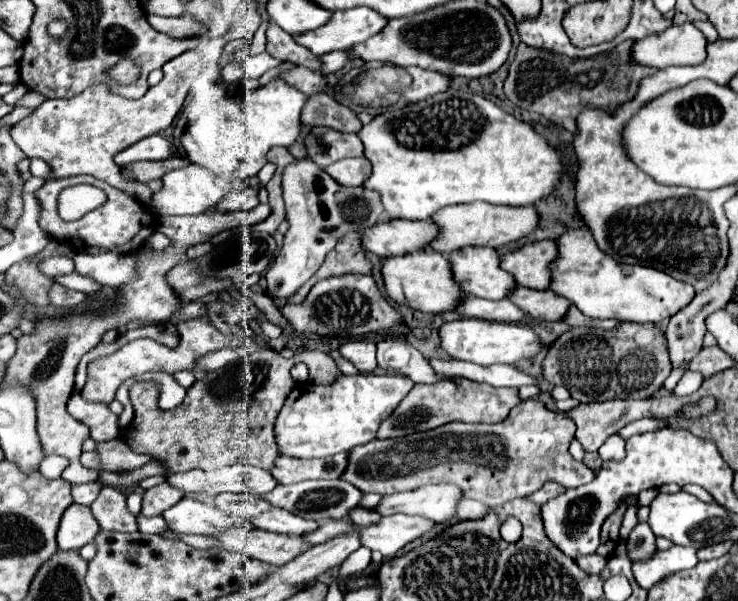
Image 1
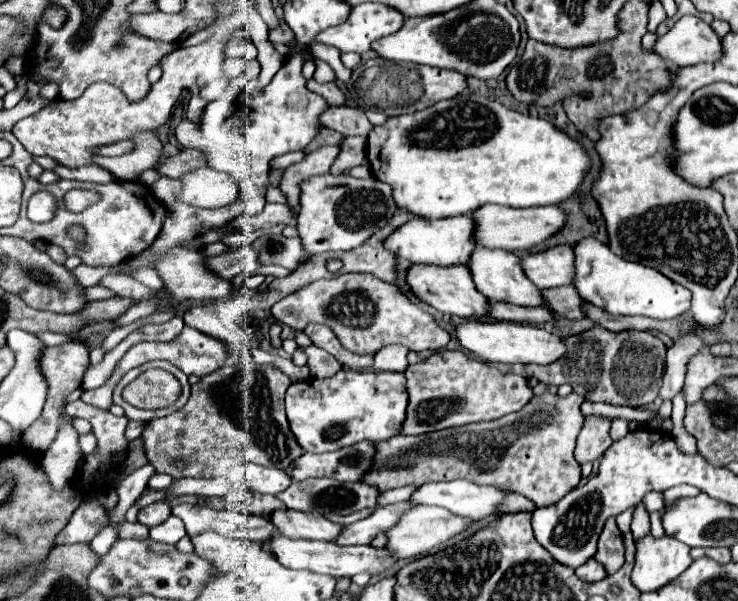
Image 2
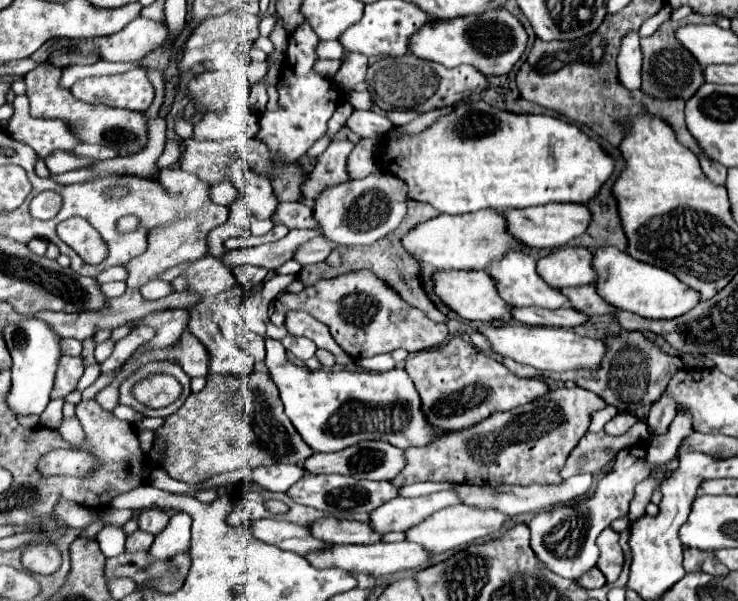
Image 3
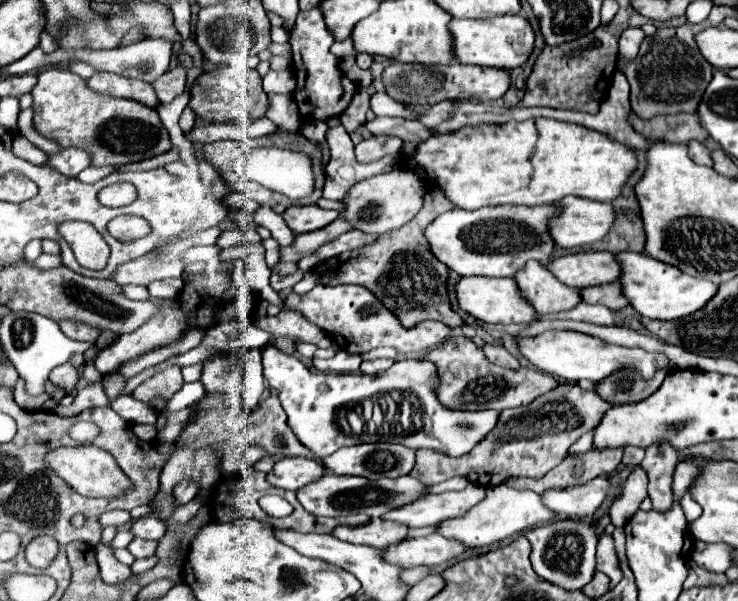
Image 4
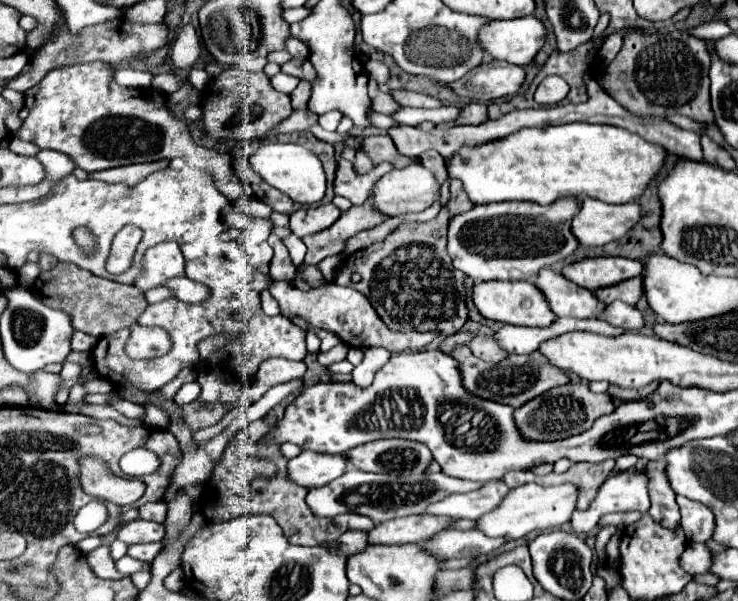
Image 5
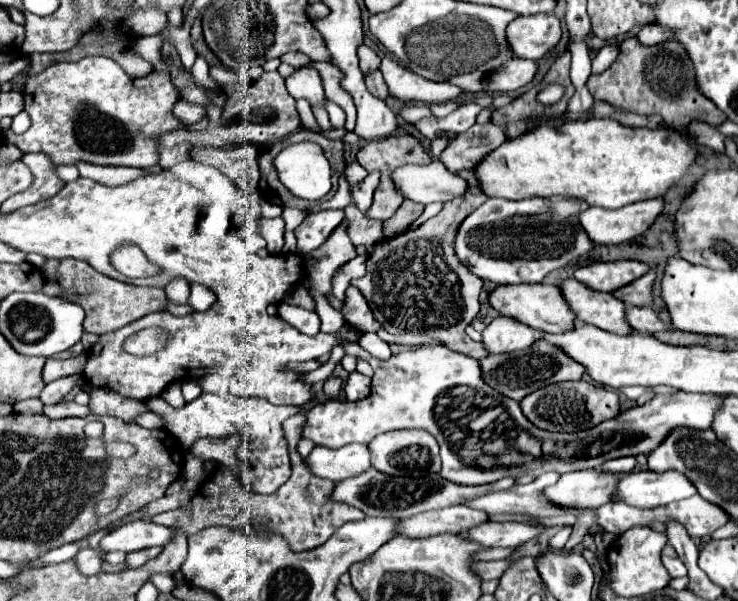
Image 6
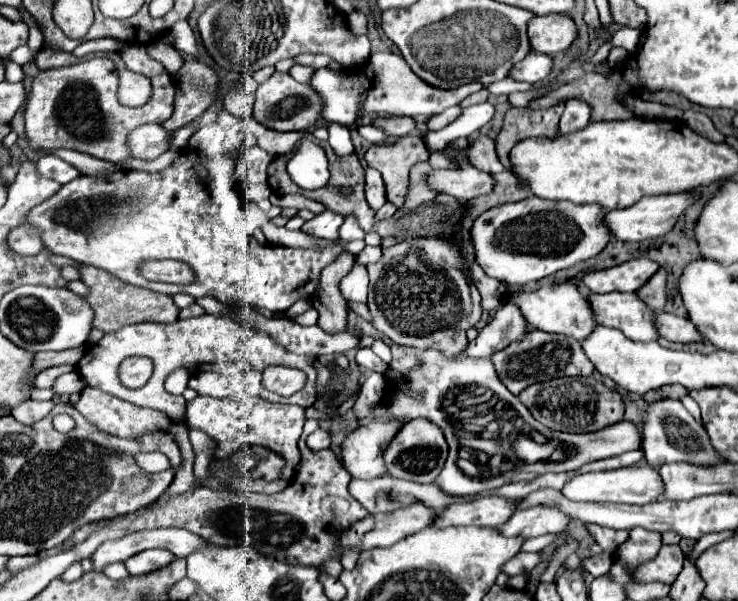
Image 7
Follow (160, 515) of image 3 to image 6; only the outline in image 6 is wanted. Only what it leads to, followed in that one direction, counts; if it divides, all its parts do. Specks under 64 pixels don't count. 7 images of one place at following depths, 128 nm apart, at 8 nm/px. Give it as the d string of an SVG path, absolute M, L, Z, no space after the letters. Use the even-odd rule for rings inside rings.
M138 520L124 524L112 532L108 532L100 540L100 552L108 554L114 550L120 552L136 552L150 546L166 546L174 540L174 530L164 528L160 524L152 524L150 520Z

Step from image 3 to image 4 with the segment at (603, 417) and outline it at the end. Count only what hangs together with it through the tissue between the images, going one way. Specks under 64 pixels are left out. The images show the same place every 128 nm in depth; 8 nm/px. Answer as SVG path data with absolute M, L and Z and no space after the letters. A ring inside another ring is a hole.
M590 430L588 434L584 434L584 436L574 444L574 446L570 446L568 456L574 456L574 454L580 454L580 452L590 450L590 444L592 444L592 432L594 432L594 430Z

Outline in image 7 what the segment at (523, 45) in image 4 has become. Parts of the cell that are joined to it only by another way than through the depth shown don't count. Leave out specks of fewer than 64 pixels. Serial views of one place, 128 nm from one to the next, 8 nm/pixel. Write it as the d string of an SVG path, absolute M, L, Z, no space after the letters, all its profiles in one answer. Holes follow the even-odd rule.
M570 14L536 16L528 22L530 46L542 54L558 54L574 44L578 38L578 26Z

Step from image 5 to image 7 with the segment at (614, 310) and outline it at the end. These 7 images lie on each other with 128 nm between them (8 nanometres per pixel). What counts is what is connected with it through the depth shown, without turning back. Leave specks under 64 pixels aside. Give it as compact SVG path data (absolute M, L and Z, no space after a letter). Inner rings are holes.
M658 312L656 314L656 328L660 328L660 336L670 342L682 342L682 344L706 342L706 338L698 332L698 328L692 320L678 318L674 314Z

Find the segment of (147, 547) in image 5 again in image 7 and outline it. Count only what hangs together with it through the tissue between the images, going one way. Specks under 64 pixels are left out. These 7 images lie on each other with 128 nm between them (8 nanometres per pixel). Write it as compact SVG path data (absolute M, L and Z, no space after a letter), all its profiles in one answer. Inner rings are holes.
M144 550L138 556L128 558L124 564L132 576L142 576L142 574L150 574L154 570L168 566L174 558L176 556L168 550Z

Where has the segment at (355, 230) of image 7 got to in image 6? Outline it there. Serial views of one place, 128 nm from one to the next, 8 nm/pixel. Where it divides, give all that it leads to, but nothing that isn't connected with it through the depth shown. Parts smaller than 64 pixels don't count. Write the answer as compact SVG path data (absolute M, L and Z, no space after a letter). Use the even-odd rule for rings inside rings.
M357 161L347 164L346 166L345 176L349 182L350 189L352 189L357 183L361 182L367 175L368 172L362 168Z

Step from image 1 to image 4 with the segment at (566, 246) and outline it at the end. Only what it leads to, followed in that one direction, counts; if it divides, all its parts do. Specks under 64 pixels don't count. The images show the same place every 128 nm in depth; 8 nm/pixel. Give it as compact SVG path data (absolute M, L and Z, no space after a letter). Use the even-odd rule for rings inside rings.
M620 252L618 260L622 264L620 282L624 286L624 296L628 296L630 304L646 318L654 320L678 320L684 316L694 314L696 310L704 308L718 292L718 284L688 276L686 272L678 270L676 266L664 264L648 254L638 252Z

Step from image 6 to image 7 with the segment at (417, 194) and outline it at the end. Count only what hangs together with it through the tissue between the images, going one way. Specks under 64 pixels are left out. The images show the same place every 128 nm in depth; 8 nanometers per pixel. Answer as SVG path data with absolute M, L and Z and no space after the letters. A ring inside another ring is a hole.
M462 166L458 170L444 170L444 172L432 172L428 176L428 180L430 180L430 186L434 190L456 196L458 200L472 200L472 198L490 194L494 190L494 184L496 184L492 174L482 172L474 166Z

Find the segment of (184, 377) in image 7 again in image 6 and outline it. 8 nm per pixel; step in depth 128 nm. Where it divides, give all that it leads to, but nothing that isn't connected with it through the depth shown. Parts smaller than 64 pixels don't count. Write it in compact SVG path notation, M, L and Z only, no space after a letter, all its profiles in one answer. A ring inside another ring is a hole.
M174 382L174 384L170 384L170 386L164 390L164 394L162 394L162 398L164 398L172 408L184 406L184 396L182 396L182 388L180 388L180 386L182 386L180 382Z

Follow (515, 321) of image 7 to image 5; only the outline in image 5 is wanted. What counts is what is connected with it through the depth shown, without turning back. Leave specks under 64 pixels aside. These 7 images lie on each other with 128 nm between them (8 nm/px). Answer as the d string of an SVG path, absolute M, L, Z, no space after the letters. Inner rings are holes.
M558 318L556 324L548 328L524 328L524 326L510 326L504 324L500 330L494 332L494 340L498 342L500 348L504 348L508 354L528 354L538 350L538 346L544 340L556 338L566 332L574 330L586 330L586 332L596 332L596 334L606 334L606 336L618 336L624 332L622 328L610 326L608 322L602 320L578 320L578 318Z

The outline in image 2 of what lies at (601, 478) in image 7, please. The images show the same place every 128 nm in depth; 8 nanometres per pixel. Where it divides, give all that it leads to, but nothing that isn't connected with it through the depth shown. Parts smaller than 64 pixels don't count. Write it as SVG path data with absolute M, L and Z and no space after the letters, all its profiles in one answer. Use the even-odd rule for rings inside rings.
M416 506L412 512L406 512L400 518L400 524L396 524L396 528L392 528L392 532L386 532L386 536L388 536L386 546L390 546L392 552L396 552L400 558L416 558L440 544L446 544L450 538L458 536L460 532L468 530L472 526L472 522L474 522L472 518L456 516L440 506Z

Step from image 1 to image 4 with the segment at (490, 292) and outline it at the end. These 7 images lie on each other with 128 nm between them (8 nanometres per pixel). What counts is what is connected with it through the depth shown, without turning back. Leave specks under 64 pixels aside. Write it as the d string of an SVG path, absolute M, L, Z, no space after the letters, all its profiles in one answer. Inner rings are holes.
M530 260L516 276L520 292L540 314L558 314L572 310L582 302L580 290L562 284L546 266Z

